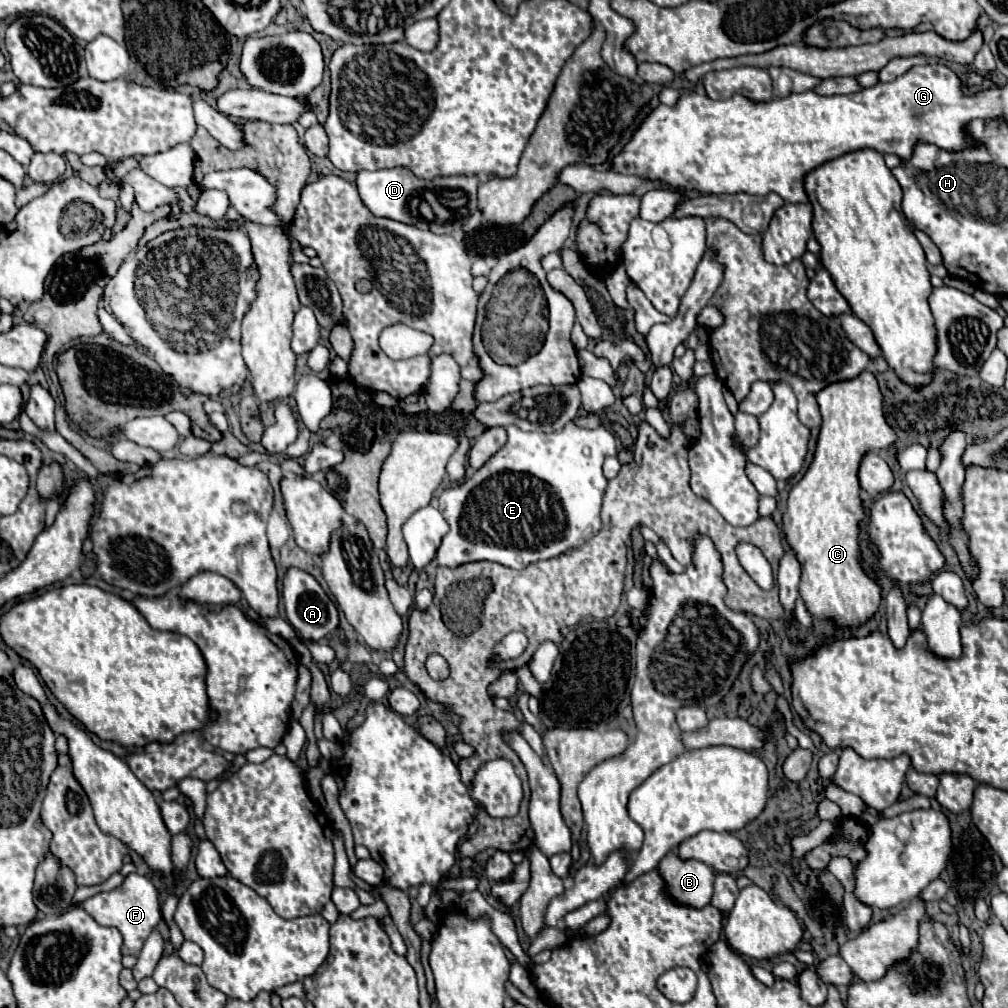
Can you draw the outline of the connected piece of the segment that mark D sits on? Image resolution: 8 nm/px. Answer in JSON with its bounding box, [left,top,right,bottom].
[356,167,478,233]

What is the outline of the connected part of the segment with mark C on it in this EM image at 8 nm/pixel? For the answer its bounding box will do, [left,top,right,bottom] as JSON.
[782,369,898,627]

